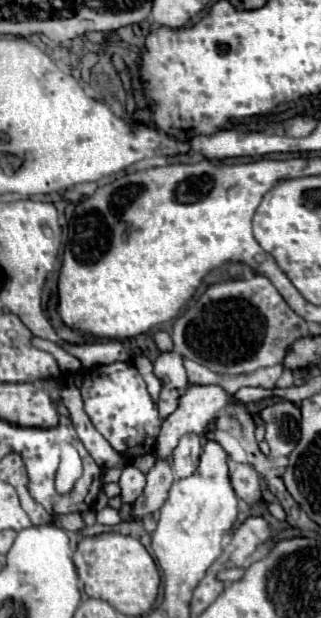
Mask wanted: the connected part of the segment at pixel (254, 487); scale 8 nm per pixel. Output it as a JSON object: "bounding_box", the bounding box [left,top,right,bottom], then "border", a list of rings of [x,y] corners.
{"bounding_box":[230,463,262,503],"border":[[[248,463],[232,465],[230,473],[232,473],[232,487],[236,489],[236,495],[242,501],[246,501],[246,503],[262,501],[260,475],[258,475],[258,471],[252,465],[248,465]]]}

